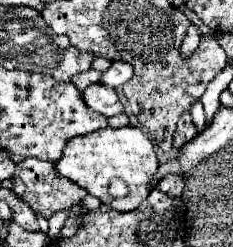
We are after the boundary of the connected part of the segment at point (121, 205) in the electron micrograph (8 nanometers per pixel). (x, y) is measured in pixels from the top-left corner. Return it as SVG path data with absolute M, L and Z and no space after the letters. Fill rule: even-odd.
M122 126L122 128L102 128L84 136L76 136L66 142L62 150L62 158L54 164L54 170L84 188L90 196L98 198L100 202L112 206L120 212L130 212L138 208L142 200L148 196L150 176L154 176L158 168L158 158L154 152L152 142L140 128ZM112 178L122 178L128 186L128 194L124 198L114 198L108 192Z

